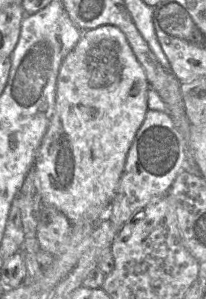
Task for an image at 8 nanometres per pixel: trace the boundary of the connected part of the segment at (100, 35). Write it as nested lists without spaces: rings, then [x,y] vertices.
[[[102,25],[83,31],[75,48],[64,59],[57,79],[54,113],[32,169],[39,179],[42,200],[62,212],[71,225],[108,219],[127,153],[149,110],[147,96],[150,89],[143,67],[117,26]]]

